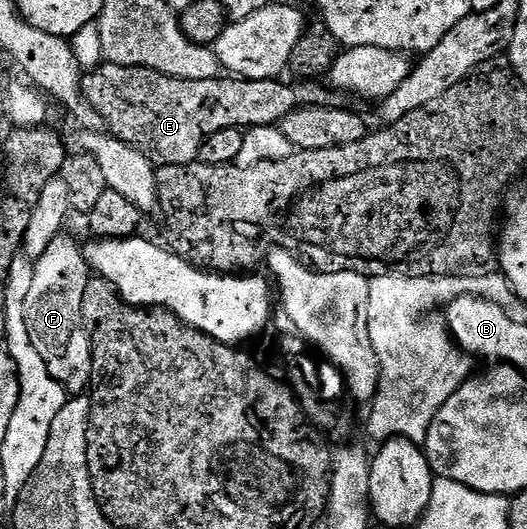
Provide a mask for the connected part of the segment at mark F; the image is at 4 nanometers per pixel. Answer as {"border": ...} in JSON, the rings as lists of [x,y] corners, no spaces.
{"border":[[[69,233],[57,235],[41,257],[34,260],[32,289],[28,289],[28,297],[24,301],[28,337],[32,337],[36,353],[44,357],[48,373],[52,373],[55,381],[68,393],[82,393],[91,386],[90,361],[94,358],[94,346],[90,343],[91,331],[86,328],[82,316],[84,289],[88,289],[91,278],[83,244],[78,244]]]}

